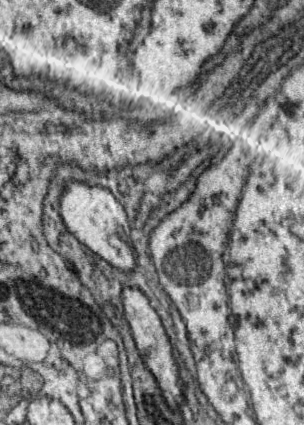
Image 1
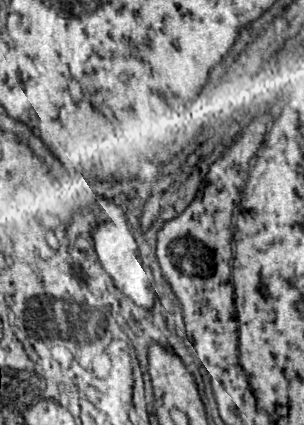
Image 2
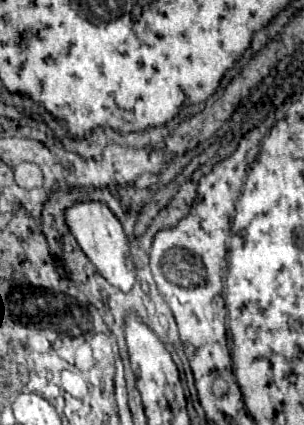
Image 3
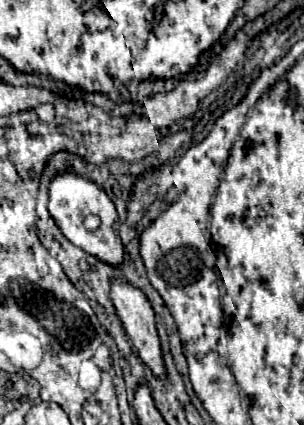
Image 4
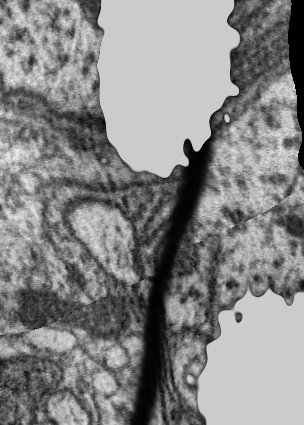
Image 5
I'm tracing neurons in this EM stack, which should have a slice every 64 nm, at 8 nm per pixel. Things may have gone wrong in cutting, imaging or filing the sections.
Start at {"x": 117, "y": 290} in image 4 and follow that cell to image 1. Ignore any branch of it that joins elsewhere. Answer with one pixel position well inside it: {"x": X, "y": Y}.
{"x": 152, "y": 342}

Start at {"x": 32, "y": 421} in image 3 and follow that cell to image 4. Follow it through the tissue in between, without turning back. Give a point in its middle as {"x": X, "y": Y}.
{"x": 49, "y": 424}

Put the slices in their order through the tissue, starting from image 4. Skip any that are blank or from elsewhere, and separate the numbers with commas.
4, 1, 5, 3, 2

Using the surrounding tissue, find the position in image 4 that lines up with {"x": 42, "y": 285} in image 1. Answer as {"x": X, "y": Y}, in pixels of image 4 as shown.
{"x": 38, "y": 291}

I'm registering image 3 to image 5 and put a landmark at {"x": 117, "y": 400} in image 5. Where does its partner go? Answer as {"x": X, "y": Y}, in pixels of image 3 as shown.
{"x": 86, "y": 402}

